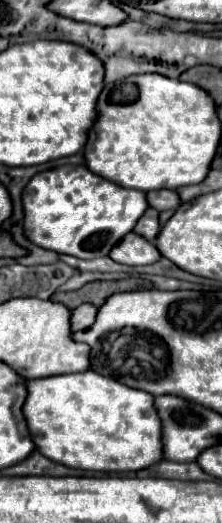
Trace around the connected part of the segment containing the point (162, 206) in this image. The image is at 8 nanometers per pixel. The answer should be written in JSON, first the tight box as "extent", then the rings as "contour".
{"extent":[148,190,182,212],"contour":[[[152,190],[152,192],[148,192],[148,202],[152,208],[162,212],[162,210],[178,208],[182,200],[176,190]]]}

